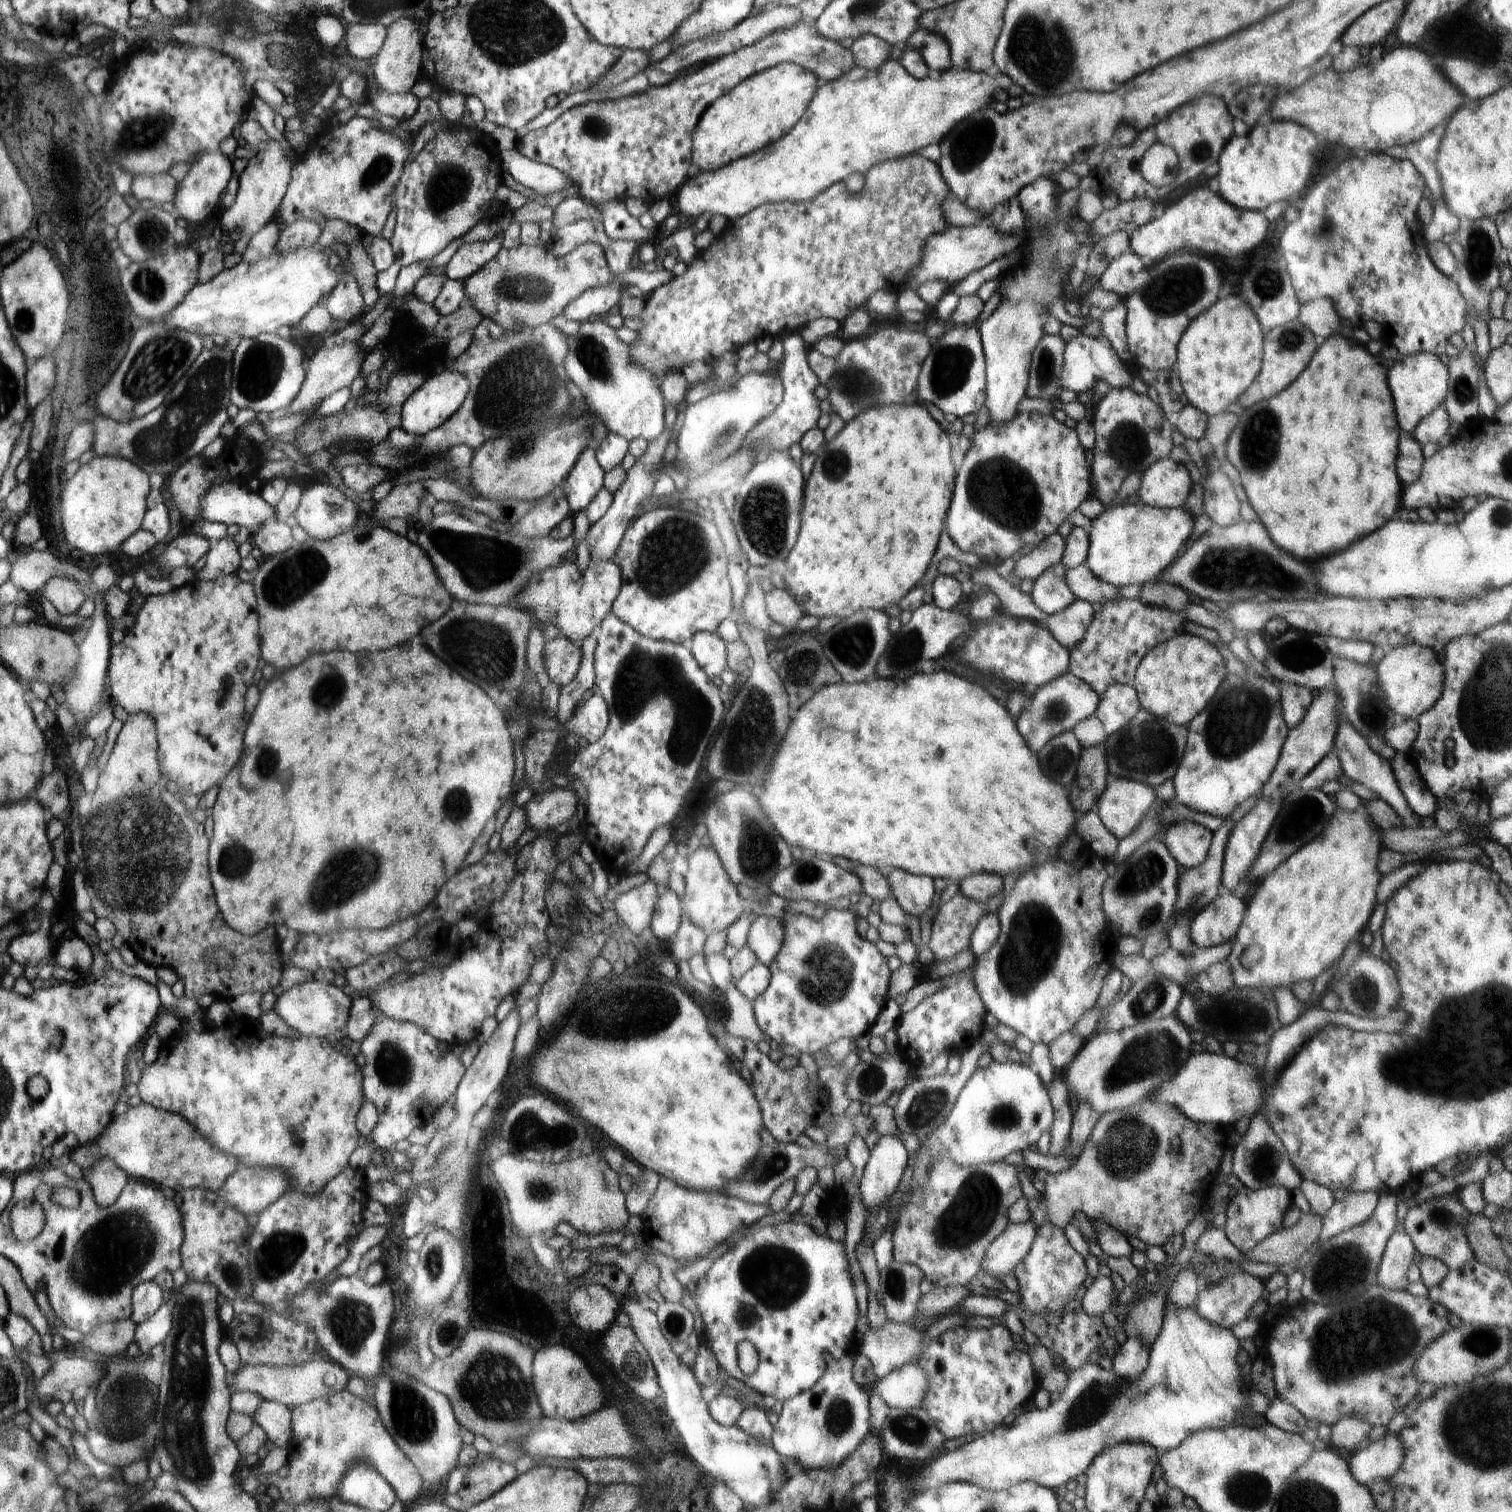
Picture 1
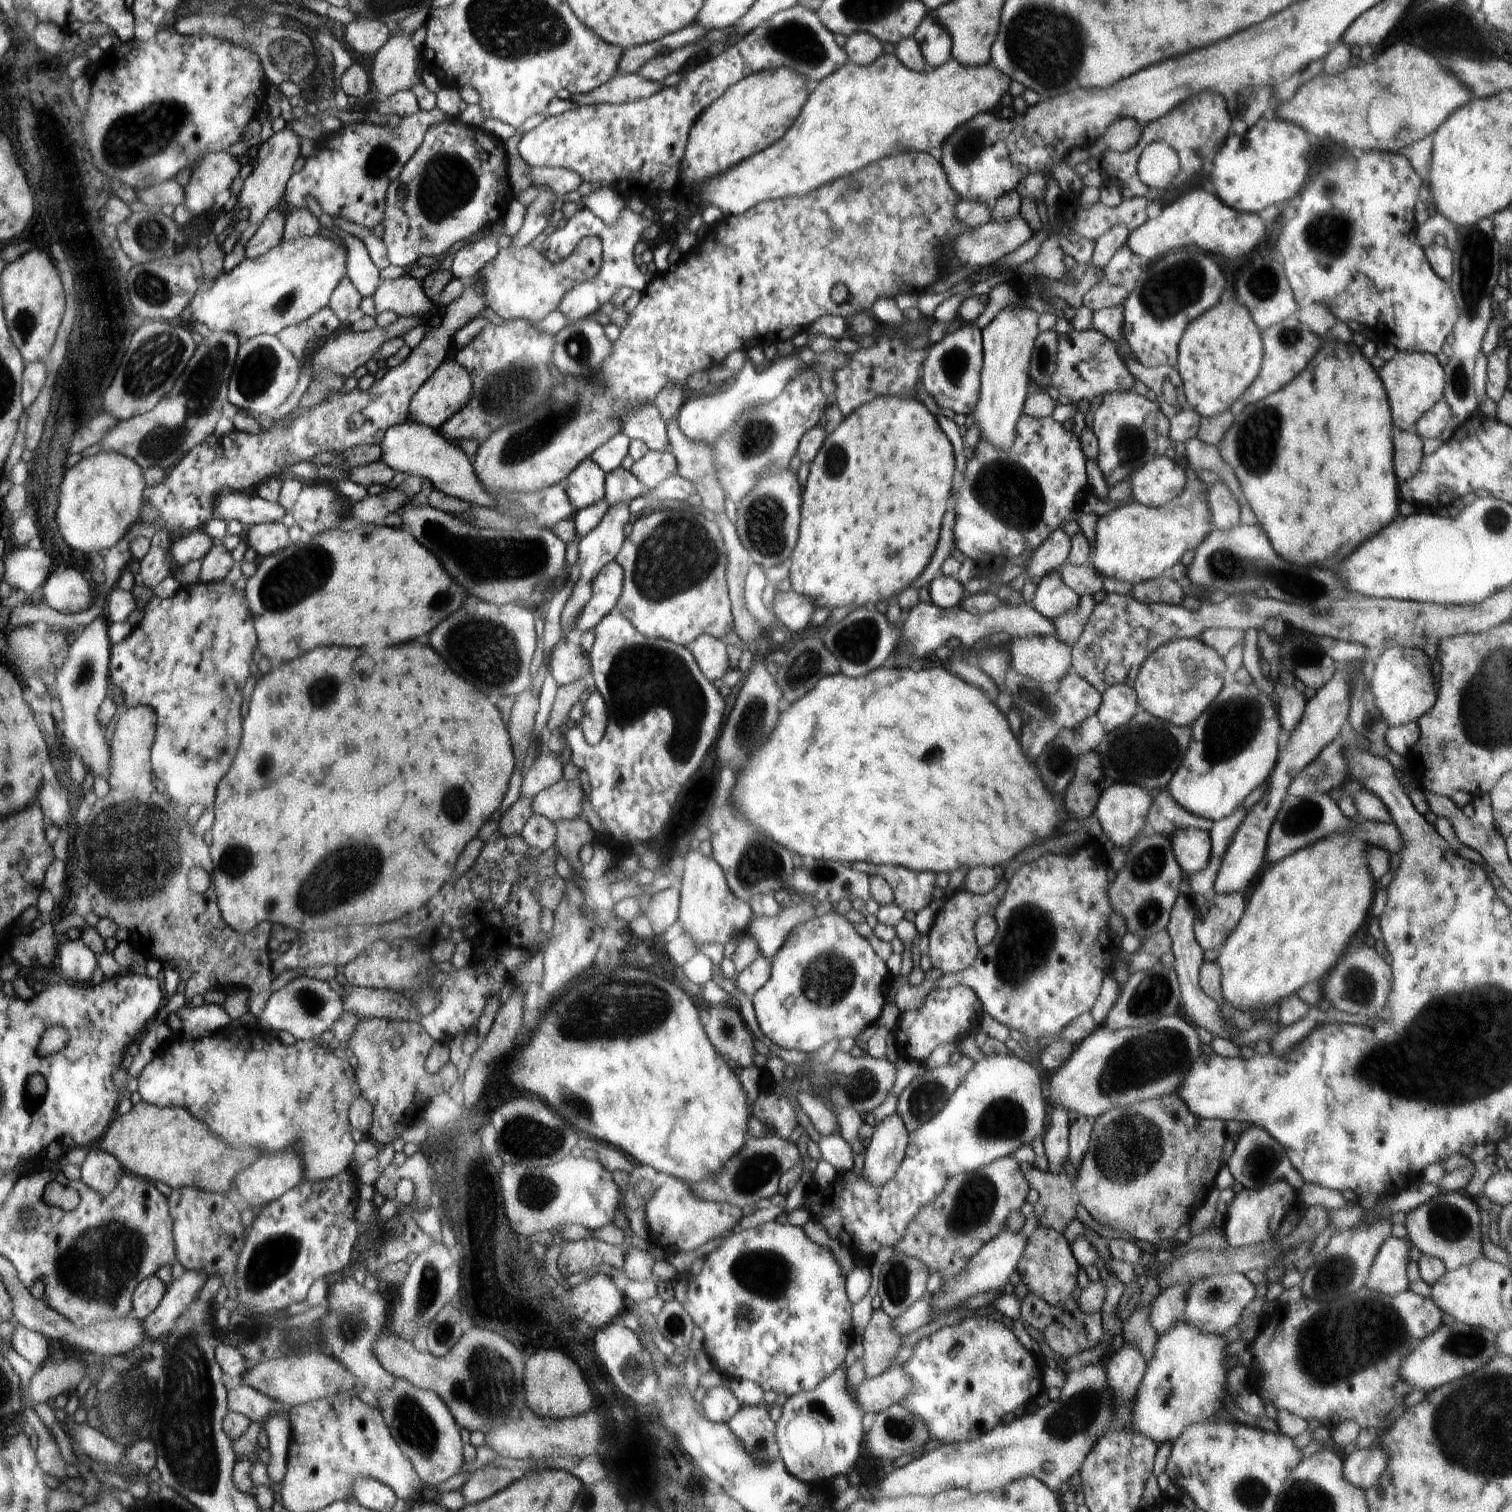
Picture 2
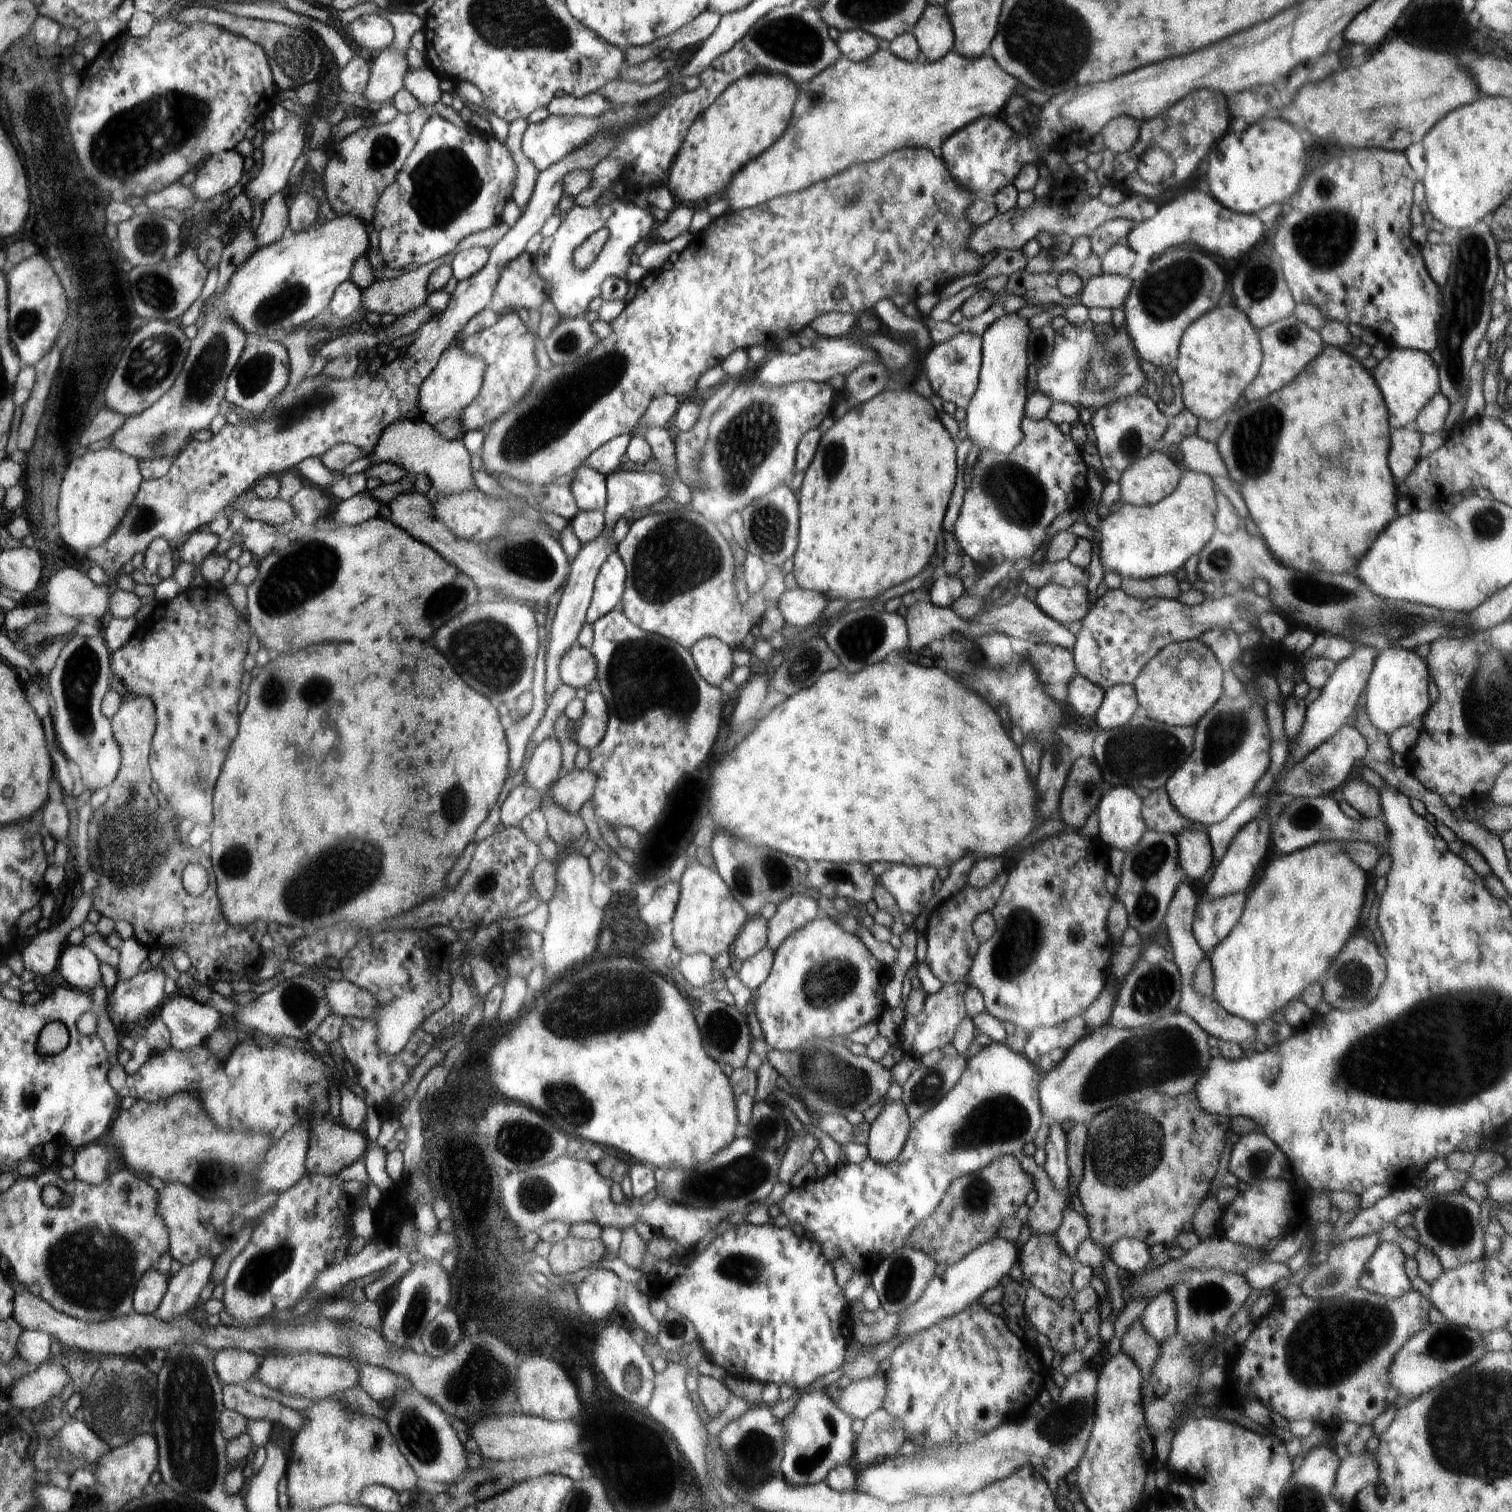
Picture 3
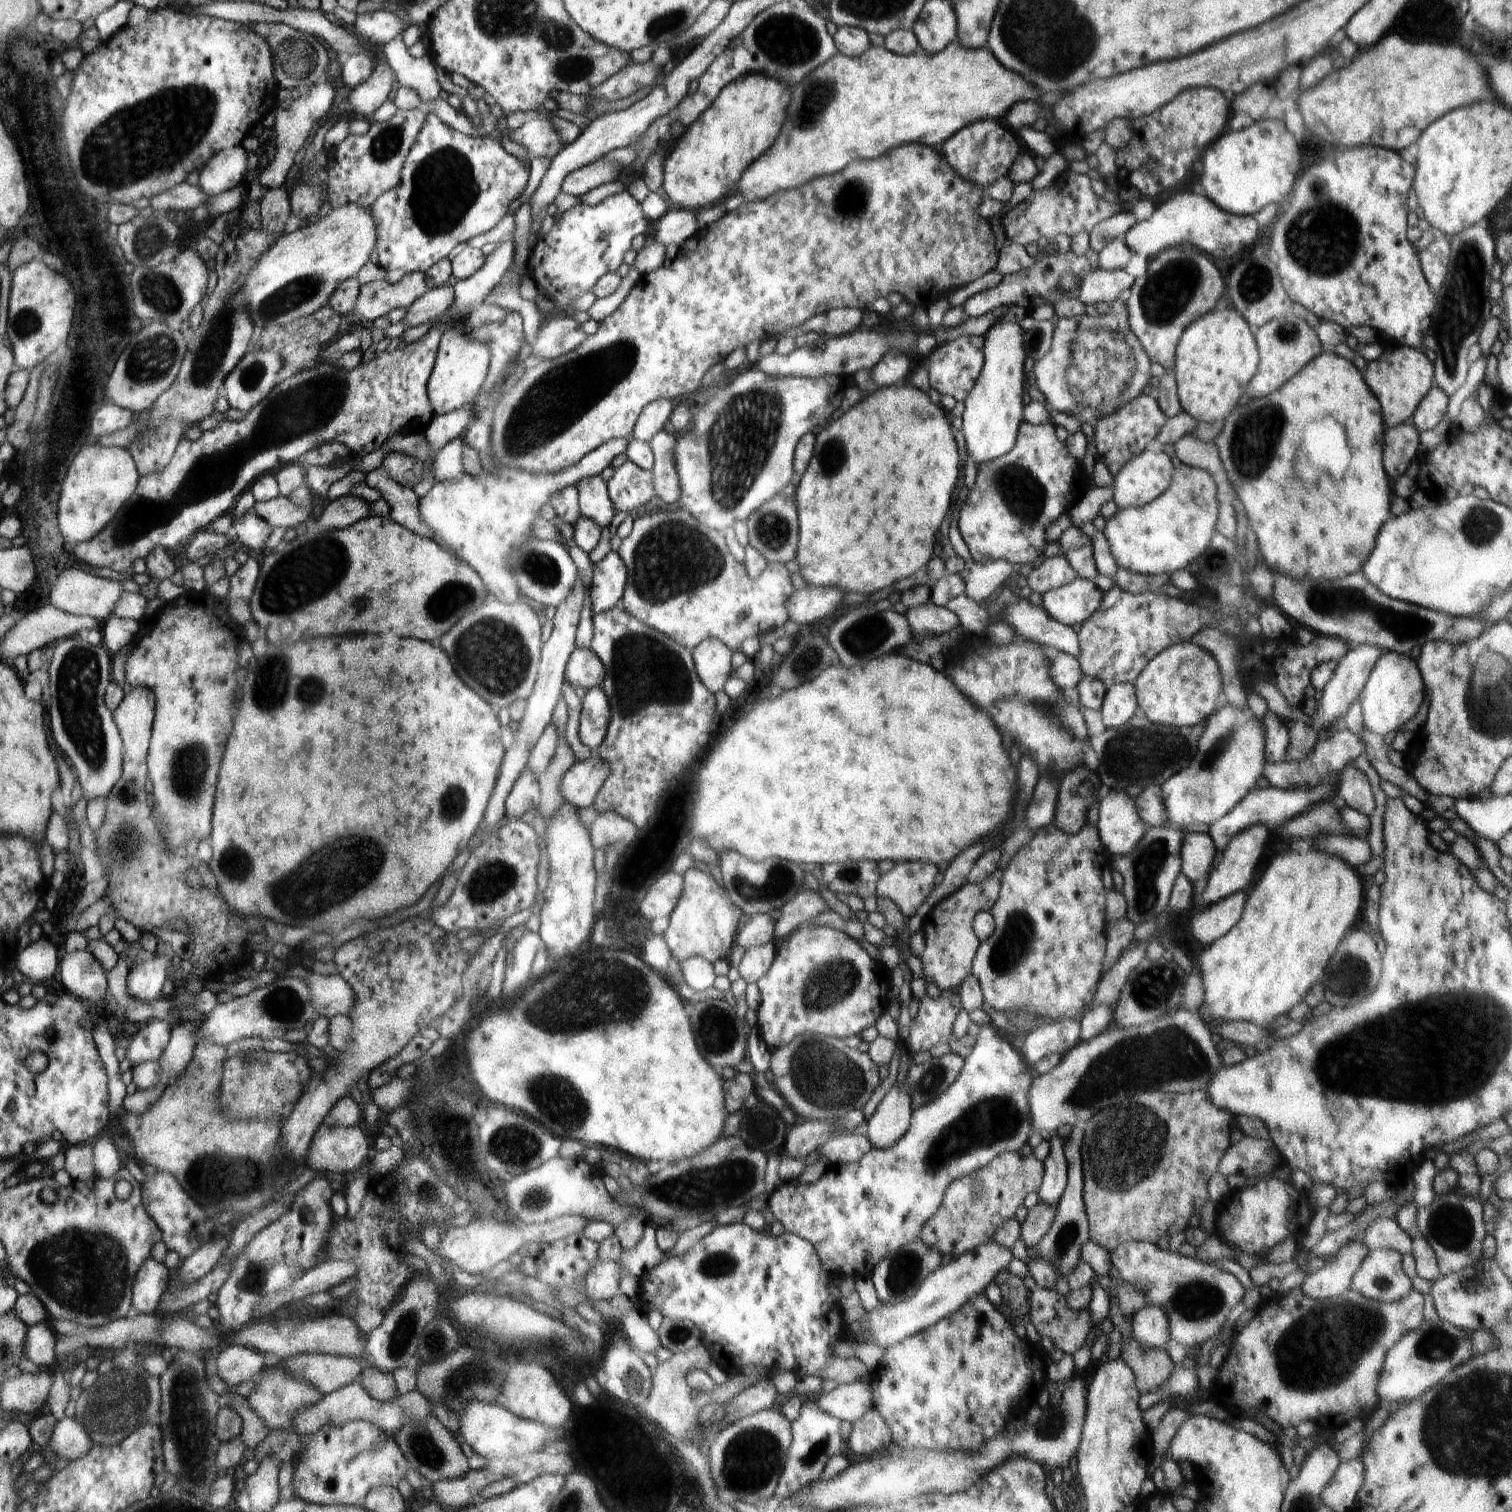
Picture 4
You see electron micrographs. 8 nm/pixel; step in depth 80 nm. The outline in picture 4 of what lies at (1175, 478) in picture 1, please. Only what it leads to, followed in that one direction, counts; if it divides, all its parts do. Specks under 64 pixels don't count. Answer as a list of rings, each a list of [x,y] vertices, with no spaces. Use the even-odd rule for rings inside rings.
[[[1146,449],[1113,477],[1113,501],[1120,509],[1144,506],[1170,486],[1174,471],[1167,453]]]

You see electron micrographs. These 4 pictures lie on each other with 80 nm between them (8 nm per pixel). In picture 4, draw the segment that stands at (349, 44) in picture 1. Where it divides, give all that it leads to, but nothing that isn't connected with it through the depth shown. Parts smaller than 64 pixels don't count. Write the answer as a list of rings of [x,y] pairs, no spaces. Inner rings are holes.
[[[386,7],[359,14],[354,28],[357,36],[372,46],[384,46],[406,30],[405,23],[392,9]]]

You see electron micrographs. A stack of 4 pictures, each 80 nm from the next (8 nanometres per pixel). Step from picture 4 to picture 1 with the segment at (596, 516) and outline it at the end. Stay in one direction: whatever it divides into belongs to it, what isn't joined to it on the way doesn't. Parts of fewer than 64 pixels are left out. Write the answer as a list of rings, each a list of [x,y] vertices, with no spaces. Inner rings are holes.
[[[586,446],[575,468],[561,485],[570,511],[578,514],[582,508],[591,505],[602,490],[602,478],[606,475],[596,462],[594,448]]]

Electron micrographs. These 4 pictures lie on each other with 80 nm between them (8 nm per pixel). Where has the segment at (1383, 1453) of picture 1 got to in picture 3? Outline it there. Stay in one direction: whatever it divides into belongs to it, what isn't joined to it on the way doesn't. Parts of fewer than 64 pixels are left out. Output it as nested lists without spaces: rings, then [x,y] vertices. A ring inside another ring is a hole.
[[[1365,1451],[1341,1460],[1335,1476],[1333,1495],[1350,1506],[1355,1494],[1365,1486],[1379,1482],[1379,1464],[1371,1453]]]

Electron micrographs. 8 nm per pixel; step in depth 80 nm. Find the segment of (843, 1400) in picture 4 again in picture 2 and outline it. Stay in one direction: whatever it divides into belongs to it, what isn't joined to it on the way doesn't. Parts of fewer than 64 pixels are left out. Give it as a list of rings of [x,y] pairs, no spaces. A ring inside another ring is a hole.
[[[898,1366],[891,1367],[880,1376],[867,1377],[851,1388],[856,1404],[865,1413],[873,1410],[882,1411],[894,1404],[898,1405],[908,1390],[910,1390],[908,1376]]]

